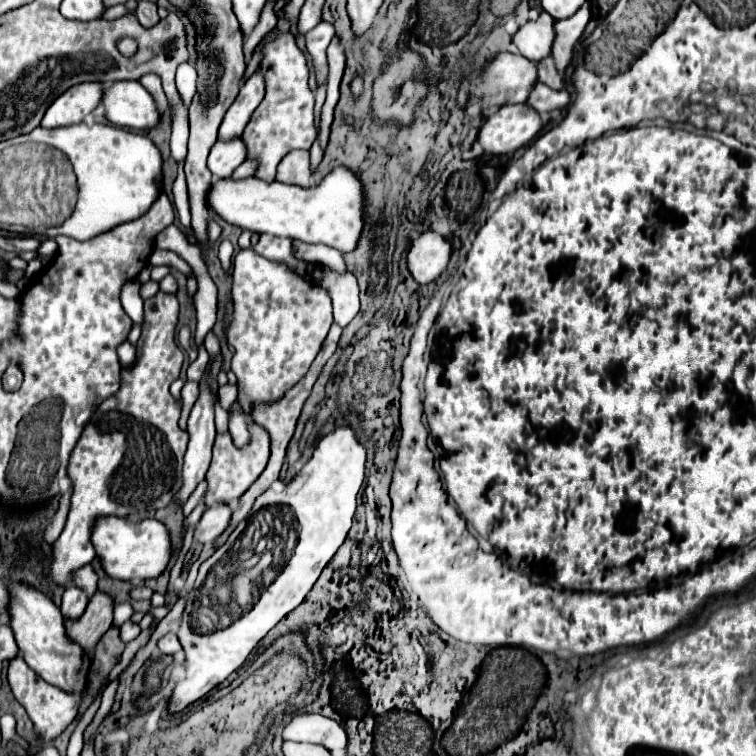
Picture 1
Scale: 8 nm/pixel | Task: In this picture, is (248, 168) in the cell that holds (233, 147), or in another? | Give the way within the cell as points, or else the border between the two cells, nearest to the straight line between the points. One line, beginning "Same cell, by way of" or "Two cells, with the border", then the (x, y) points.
Two cells, with the border (232, 177), (232, 174), (236, 171), (236, 168), (239, 168), (240, 164), (243, 164), (247, 159)

